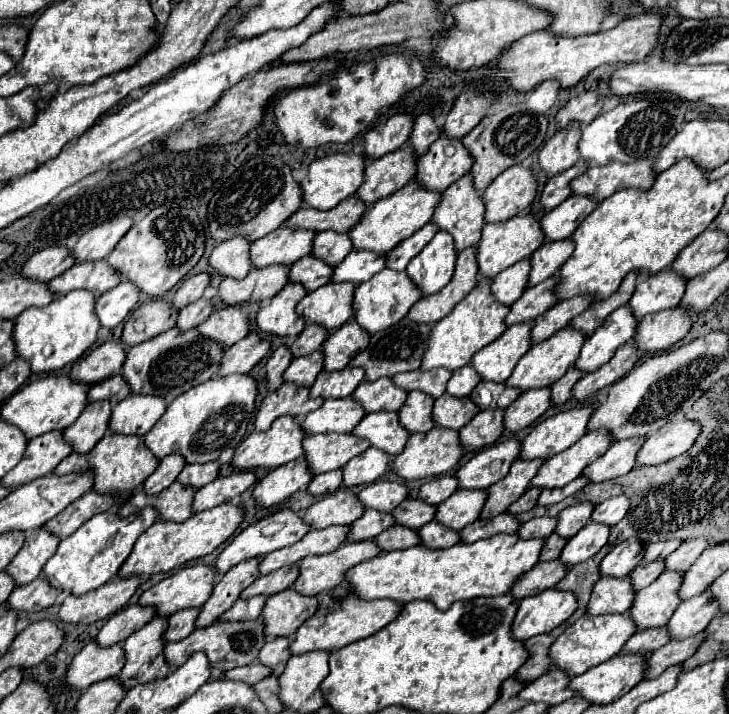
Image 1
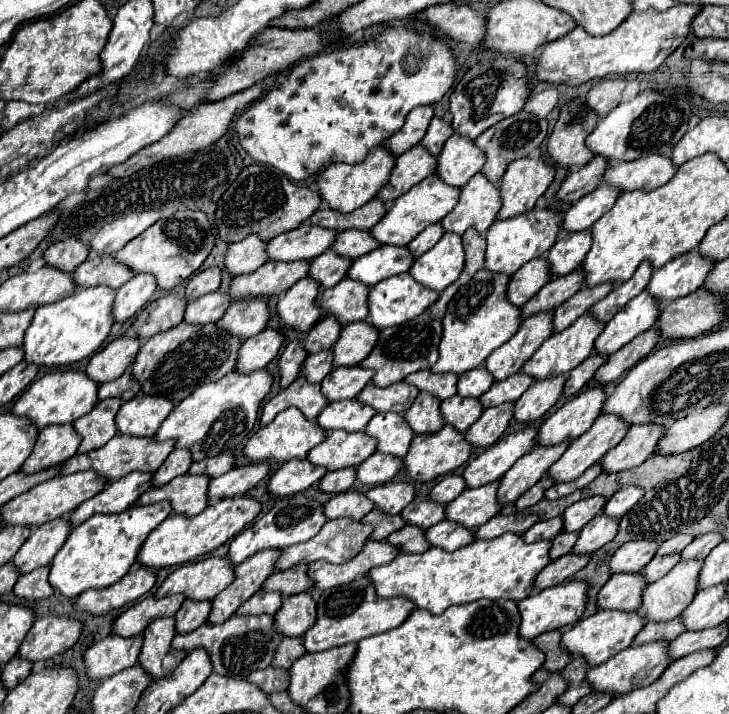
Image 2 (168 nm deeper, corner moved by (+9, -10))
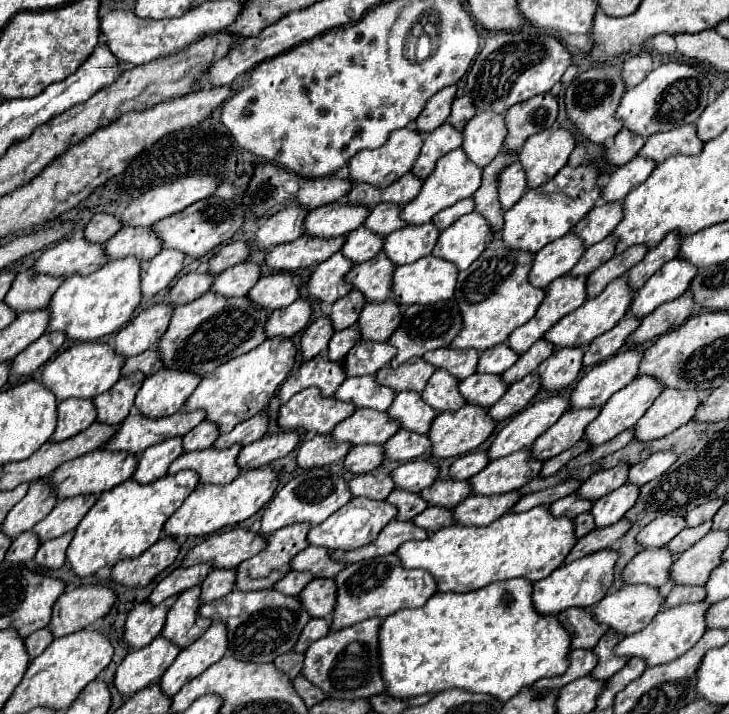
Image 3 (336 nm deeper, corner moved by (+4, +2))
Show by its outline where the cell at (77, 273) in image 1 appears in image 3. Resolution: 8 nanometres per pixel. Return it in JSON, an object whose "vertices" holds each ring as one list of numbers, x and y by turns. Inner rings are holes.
{"vertices":[[121,228,103,248,109,260,137,256,141,262,147,262,161,252,161,242,149,228]]}

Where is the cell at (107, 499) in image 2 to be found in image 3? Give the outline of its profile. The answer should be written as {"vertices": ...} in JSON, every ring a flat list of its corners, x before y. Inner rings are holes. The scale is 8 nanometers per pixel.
{"vertices":[[181,438,165,440,161,444,147,448,139,456,139,462,137,462,137,468,131,476,131,480,135,480,137,484,151,484,151,482,163,478,167,474,169,464,177,456,181,456]]}

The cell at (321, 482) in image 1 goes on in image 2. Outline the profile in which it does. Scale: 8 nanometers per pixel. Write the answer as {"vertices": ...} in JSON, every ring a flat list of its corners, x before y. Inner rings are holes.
{"vertices":[[340,468,334,472,328,472,322,480,320,480,320,488,324,492,346,492,352,488,352,484,356,482,356,468]]}

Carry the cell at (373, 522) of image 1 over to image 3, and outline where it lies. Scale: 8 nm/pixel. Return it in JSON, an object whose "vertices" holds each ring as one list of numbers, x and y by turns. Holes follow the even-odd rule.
{"vertices":[[393,490,387,496,387,502,397,508,397,520,411,520,413,516,417,516,427,508,427,504,419,498,419,494,399,492,399,490]]}

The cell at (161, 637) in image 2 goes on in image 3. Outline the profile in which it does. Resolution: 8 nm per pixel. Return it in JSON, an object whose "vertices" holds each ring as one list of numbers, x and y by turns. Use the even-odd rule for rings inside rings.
{"vertices":[[193,586,179,594,175,604,167,612,165,626,161,630,161,636,179,648,185,648,202,636,212,624,208,618,200,618,199,610,199,586],[190,631,190,636,187,635],[190,637,190,638,188,638]]}

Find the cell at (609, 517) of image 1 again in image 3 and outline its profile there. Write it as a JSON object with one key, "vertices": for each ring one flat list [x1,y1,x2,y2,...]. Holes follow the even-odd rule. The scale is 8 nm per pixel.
{"vertices":[[655,452,647,460,629,468,629,480,627,482,635,484,635,486,643,486,643,484,659,478,661,474,665,474,673,462,675,462,673,452]]}

